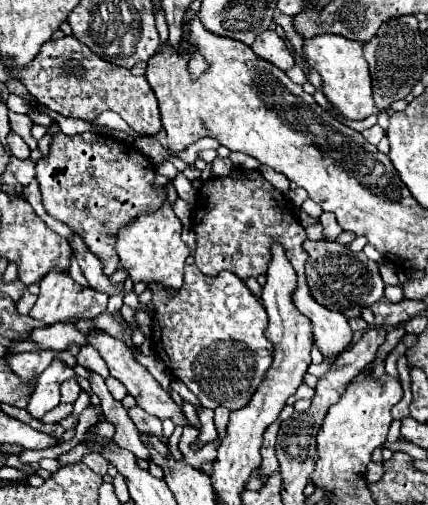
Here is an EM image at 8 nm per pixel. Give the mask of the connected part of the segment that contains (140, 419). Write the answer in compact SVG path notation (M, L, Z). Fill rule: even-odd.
M137 405L129 409L127 412L141 433L155 434L155 436L157 436L161 442L166 445L168 444L168 440L163 438L162 422L160 419L149 415Z

